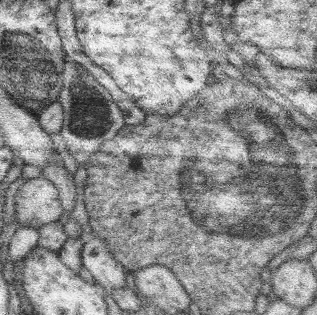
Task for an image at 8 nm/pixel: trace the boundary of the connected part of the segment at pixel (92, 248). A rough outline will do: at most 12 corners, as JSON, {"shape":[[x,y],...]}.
{"shape":[[99,237],[82,240],[83,268],[111,295],[126,287],[125,268]]}

